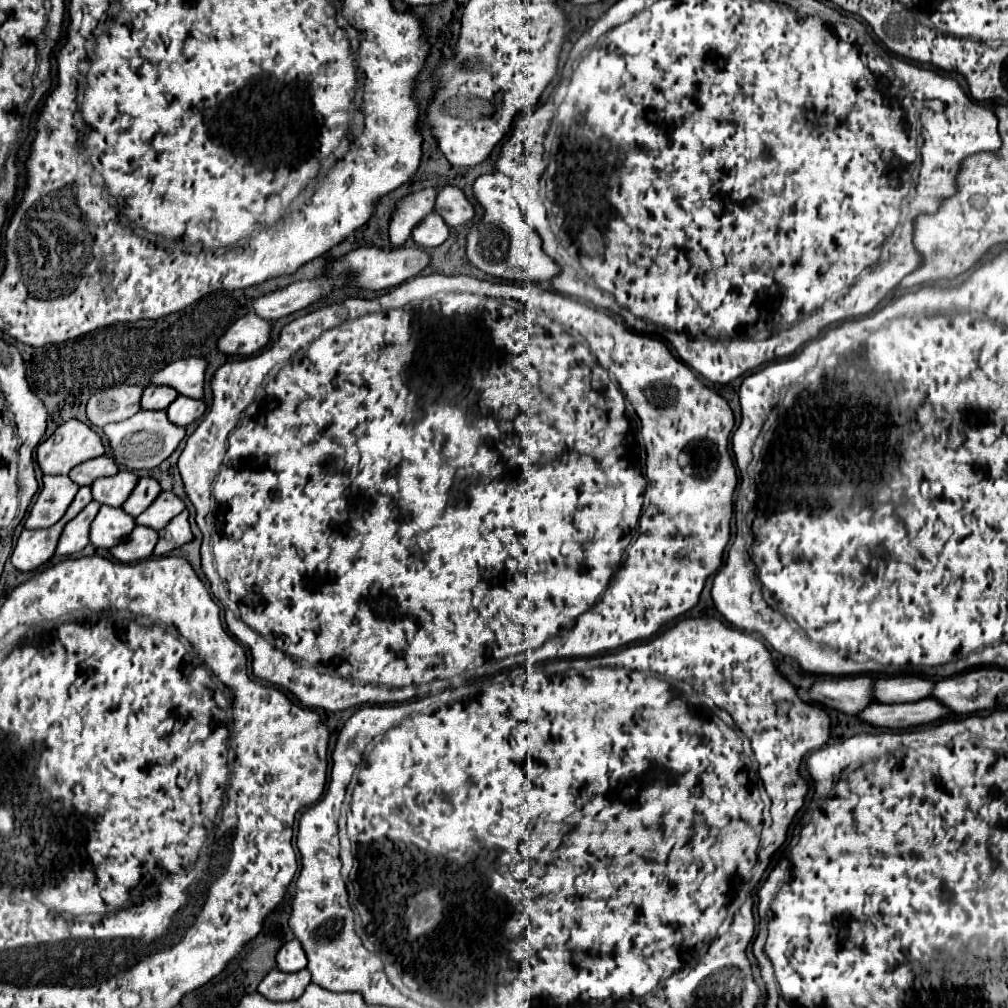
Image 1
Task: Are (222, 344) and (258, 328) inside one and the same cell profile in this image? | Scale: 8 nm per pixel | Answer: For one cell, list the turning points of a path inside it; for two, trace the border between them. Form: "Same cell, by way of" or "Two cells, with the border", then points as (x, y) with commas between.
Same cell, by way of (241, 335)

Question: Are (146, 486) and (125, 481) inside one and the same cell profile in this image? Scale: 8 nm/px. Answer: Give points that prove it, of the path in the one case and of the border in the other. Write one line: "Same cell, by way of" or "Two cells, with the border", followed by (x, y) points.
Two cells, with the border (122, 508), (123, 503), (127, 500), (127, 497), (129, 497), (131, 491), (135, 488), (138, 478)

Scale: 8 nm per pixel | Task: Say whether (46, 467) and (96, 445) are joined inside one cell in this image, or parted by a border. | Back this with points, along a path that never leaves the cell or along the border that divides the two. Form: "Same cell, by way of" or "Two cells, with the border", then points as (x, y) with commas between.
Same cell, by way of (71, 453)

